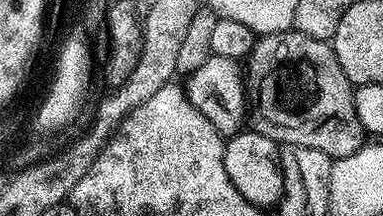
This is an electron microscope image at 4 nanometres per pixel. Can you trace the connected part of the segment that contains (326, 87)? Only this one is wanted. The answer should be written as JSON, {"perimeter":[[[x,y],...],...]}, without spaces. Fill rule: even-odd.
{"perimeter":[[[298,31],[269,33],[255,42],[250,57],[245,61],[245,88],[249,106],[249,125],[270,141],[287,147],[300,145],[321,151],[331,158],[353,155],[365,143],[361,119],[353,107],[352,86],[345,83],[341,63],[337,63],[334,48],[321,39],[313,39]]]}

